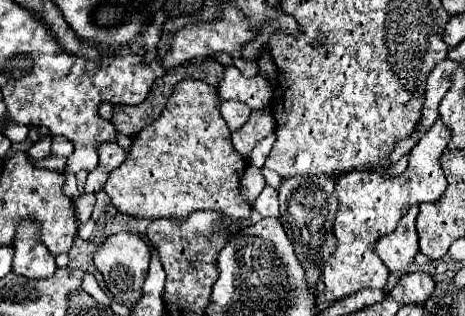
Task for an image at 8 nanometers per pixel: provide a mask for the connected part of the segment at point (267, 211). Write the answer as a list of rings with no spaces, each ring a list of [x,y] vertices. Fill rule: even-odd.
[[[264,186],[264,190],[260,192],[258,200],[256,200],[256,210],[262,214],[262,216],[274,216],[278,218],[280,212],[278,212],[278,196],[276,196],[276,190],[272,186]]]

